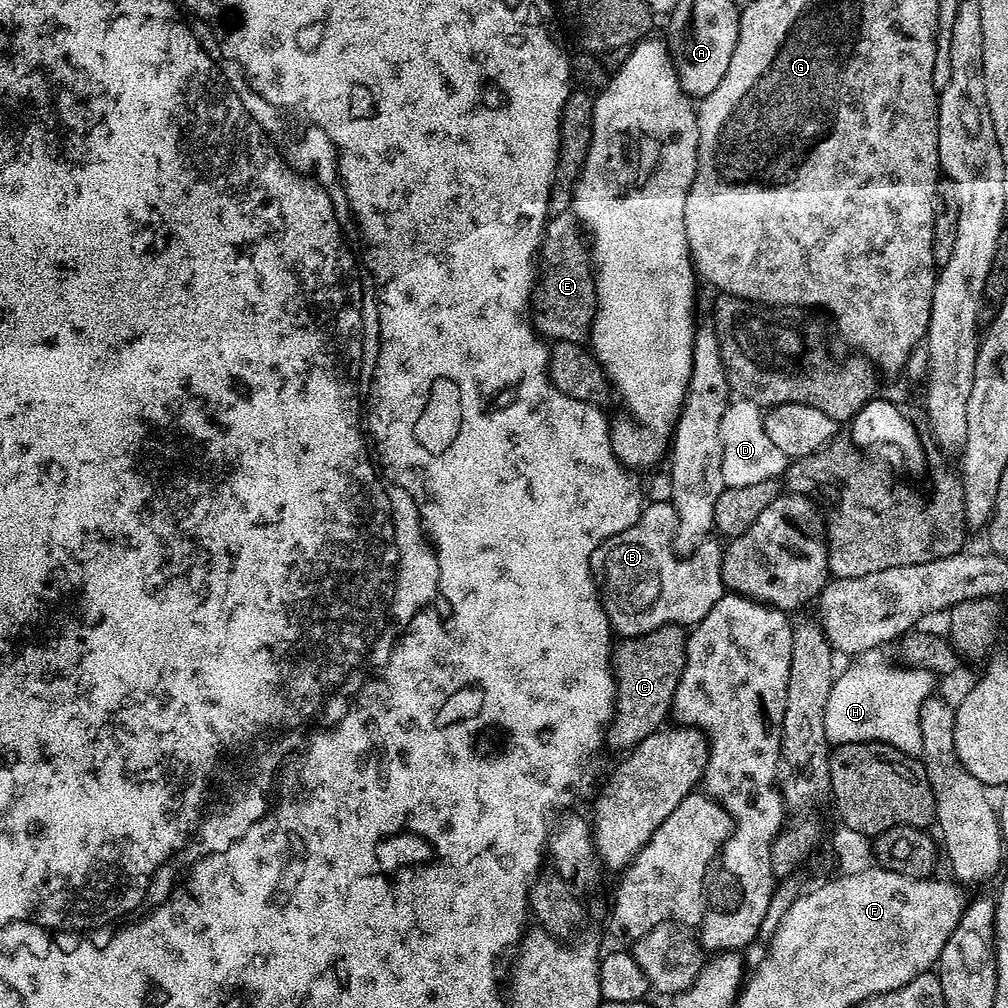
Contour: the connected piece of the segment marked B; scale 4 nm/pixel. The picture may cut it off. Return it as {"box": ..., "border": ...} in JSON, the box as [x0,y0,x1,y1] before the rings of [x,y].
{"box":[590,502,725,637],"border":[[[671,502],[649,503],[634,526],[602,541],[593,550],[590,570],[617,637],[645,636],[667,624],[695,626],[710,614],[714,602],[725,595],[720,573],[724,557],[721,545],[705,538],[697,543],[683,564],[675,545],[677,526],[678,518]]]}

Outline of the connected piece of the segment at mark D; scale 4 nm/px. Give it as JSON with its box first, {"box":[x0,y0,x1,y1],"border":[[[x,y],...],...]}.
{"box":[722,399,790,488],"border":[[[733,399],[726,414],[722,414],[722,478],[729,488],[754,486],[754,482],[766,482],[783,477],[788,470],[790,457],[782,454],[766,434],[764,412],[759,404]]]}

